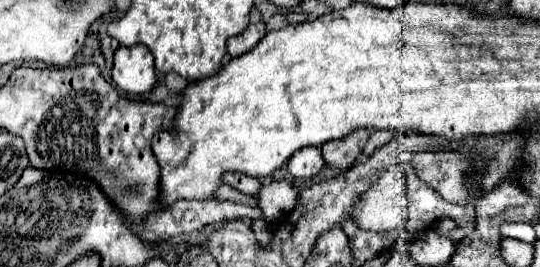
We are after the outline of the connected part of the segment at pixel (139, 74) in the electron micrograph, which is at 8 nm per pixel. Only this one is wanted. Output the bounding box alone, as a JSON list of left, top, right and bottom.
[111,45,155,93]

